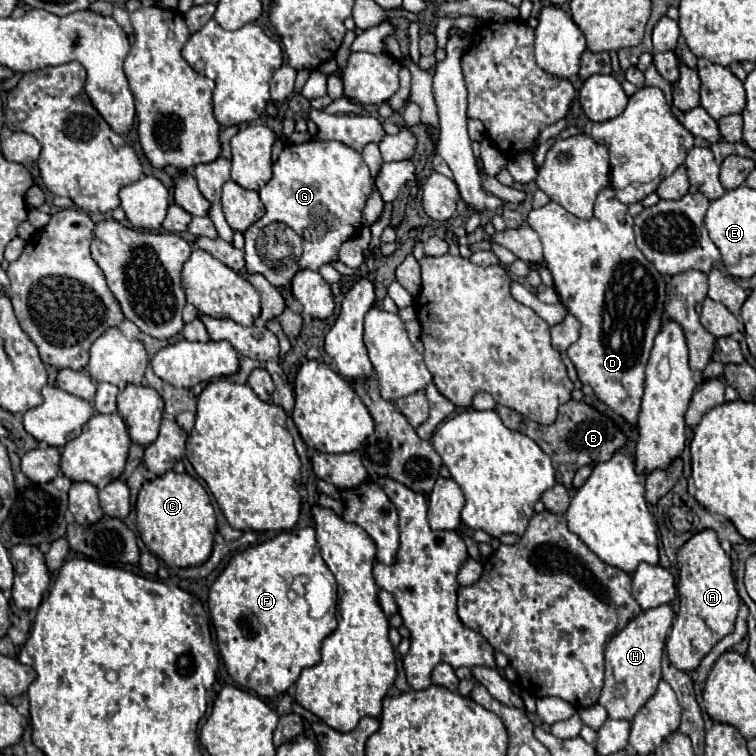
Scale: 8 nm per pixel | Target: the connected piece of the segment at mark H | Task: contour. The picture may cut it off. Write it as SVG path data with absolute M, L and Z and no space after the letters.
M660 605L642 611L638 617L628 621L628 625L608 643L606 647L606 677L598 703L608 711L610 719L632 719L640 707L656 693L660 675L660 661L664 653L666 633L672 625L674 611L670 605Z

